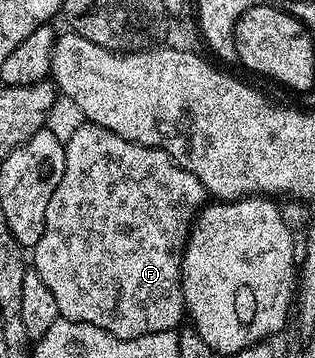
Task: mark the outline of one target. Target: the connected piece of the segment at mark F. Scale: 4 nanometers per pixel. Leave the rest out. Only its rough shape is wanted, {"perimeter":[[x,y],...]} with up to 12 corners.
{"perimeter":[[84,123],[33,271],[135,340],[187,315],[206,187]]}

